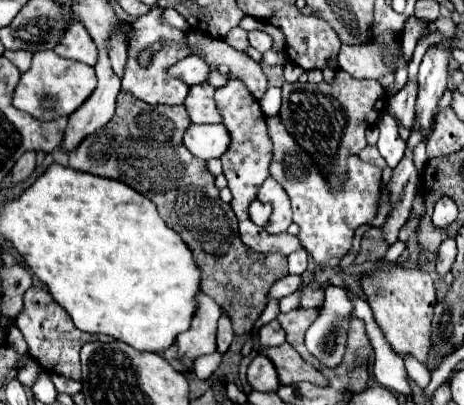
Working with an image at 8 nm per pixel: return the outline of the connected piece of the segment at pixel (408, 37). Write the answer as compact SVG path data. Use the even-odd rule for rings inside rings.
M410 16L405 22L405 31L402 36L402 50L408 61L411 60L415 50L415 46L421 34L428 29L428 24L418 20L414 16Z

